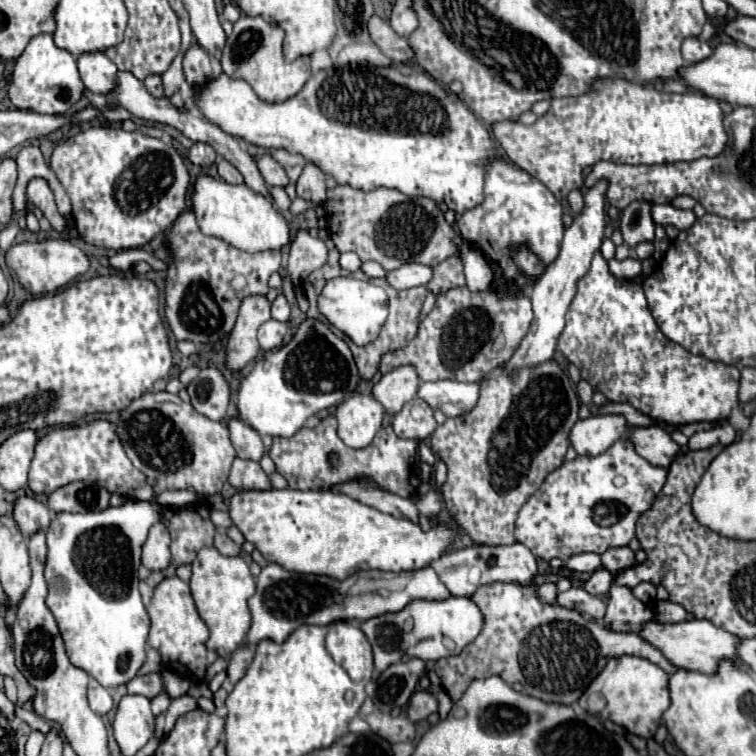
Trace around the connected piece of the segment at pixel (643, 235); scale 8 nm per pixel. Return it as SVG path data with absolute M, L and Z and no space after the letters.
M635 200L623 212L619 220L621 234L625 242L635 248L641 242L653 242L655 238L655 224L651 218L651 204Z

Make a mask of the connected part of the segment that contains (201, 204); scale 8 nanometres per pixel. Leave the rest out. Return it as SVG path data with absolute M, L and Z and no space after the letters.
M199 176L191 200L193 200L193 212L197 216L197 224L205 234L221 238L245 252L281 250L283 246L291 244L291 236L295 234L295 228L291 226L291 218L279 212L269 196L249 190L249 186L245 184L233 186L221 178L213 180L211 176Z

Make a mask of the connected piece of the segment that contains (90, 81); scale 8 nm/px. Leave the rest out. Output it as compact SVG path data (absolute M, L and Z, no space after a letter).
M87 52L77 58L81 80L95 94L113 94L117 86L117 66L103 52Z

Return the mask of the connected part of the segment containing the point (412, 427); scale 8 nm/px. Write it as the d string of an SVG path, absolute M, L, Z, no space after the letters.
M413 398L409 400L395 416L393 416L393 430L399 438L413 438L425 440L433 434L437 422L433 418L433 410L427 402Z

